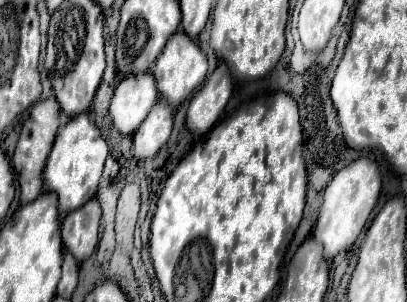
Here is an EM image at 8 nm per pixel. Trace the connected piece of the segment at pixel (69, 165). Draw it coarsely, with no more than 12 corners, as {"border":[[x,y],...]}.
{"border":[[86,112],[58,132],[44,184],[60,212],[96,194],[108,146]]}

